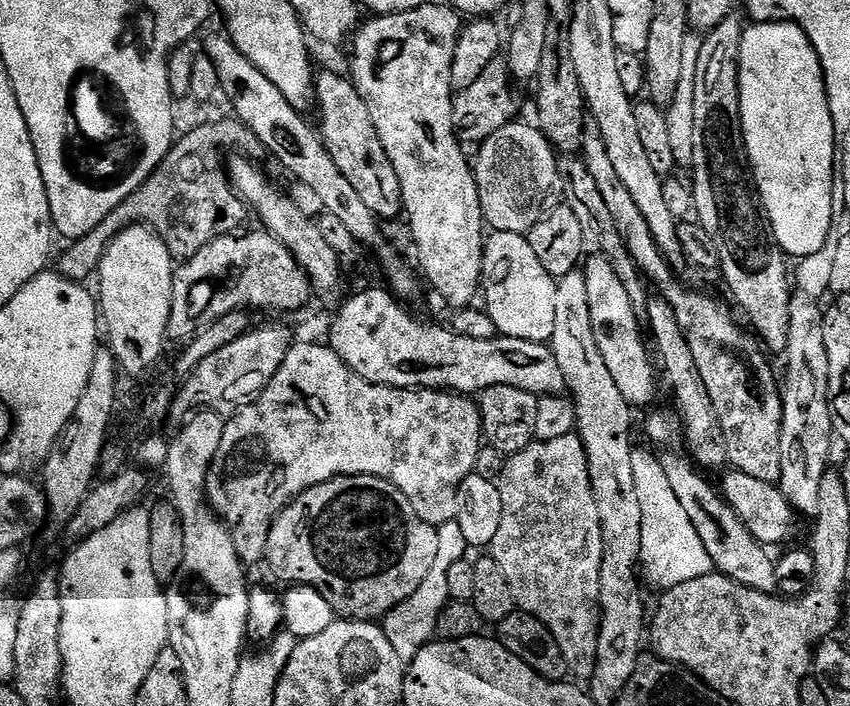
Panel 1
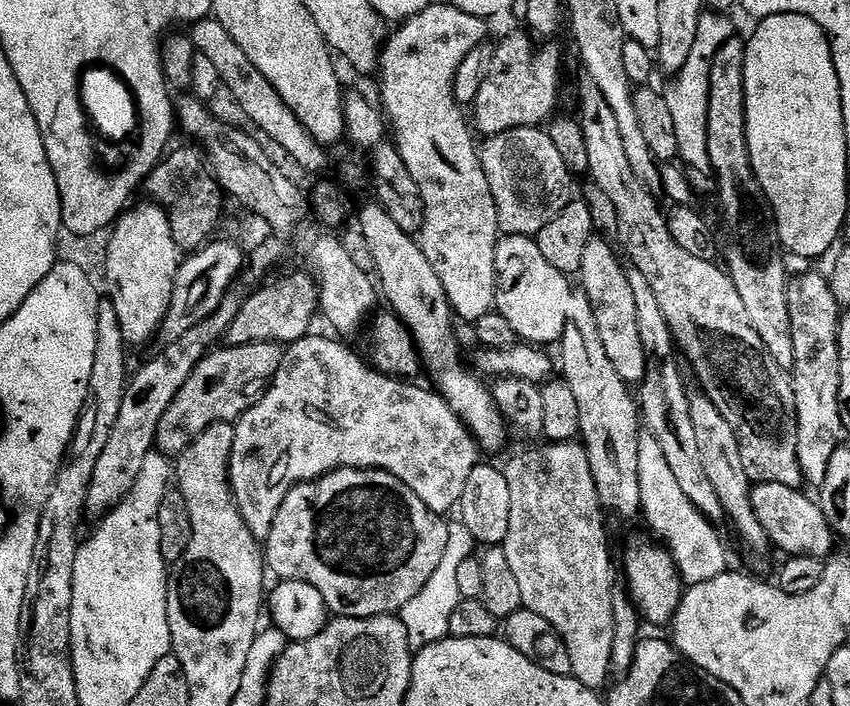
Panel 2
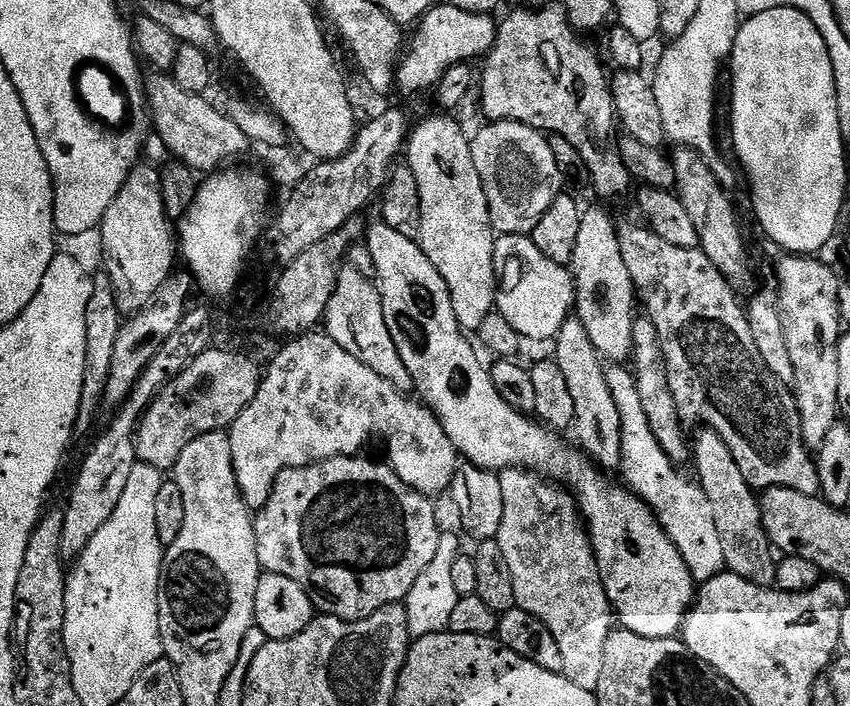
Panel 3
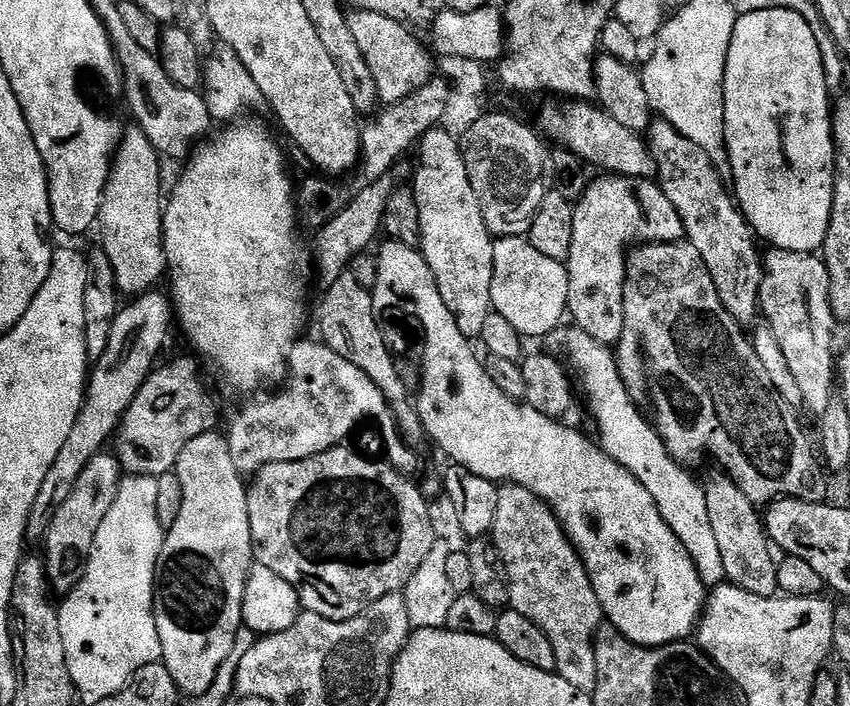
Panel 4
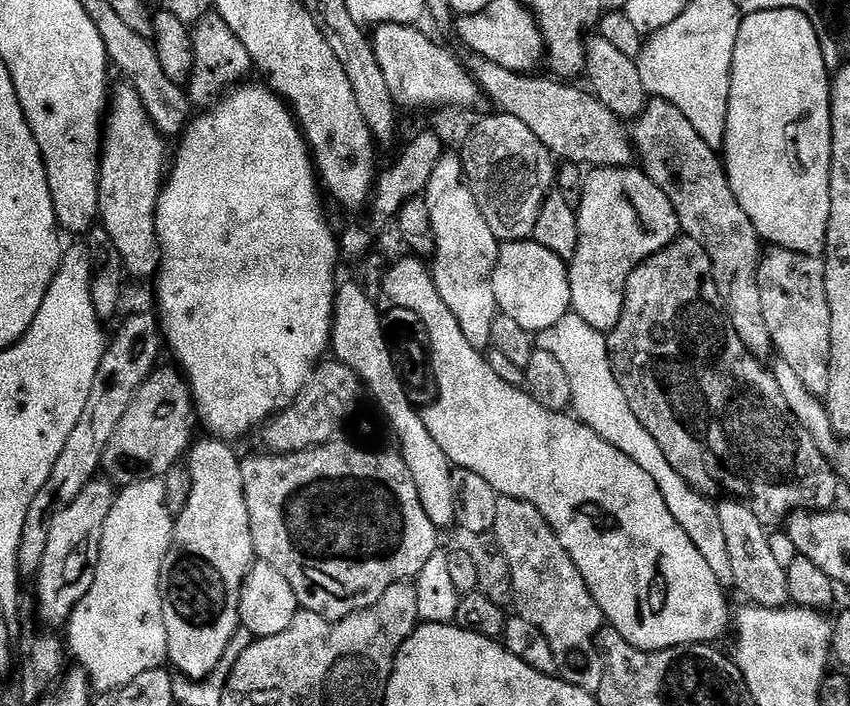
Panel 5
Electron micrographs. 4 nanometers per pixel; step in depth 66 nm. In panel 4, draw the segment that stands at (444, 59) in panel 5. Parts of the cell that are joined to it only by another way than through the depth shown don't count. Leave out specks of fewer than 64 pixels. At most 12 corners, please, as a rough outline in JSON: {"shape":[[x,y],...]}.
{"shape":[[348,12],[385,105],[437,75],[407,23]]}

